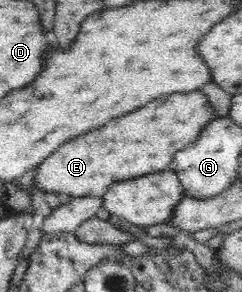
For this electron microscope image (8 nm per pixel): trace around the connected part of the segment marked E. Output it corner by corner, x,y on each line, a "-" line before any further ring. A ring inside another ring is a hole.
200,89
185,95
175,93
153,99
151,103
59,146
35,168
37,174
33,183
45,193
66,193
73,198
102,197
117,181
137,179
147,173
170,169
173,155
195,143
202,133
201,129
217,117
217,112

